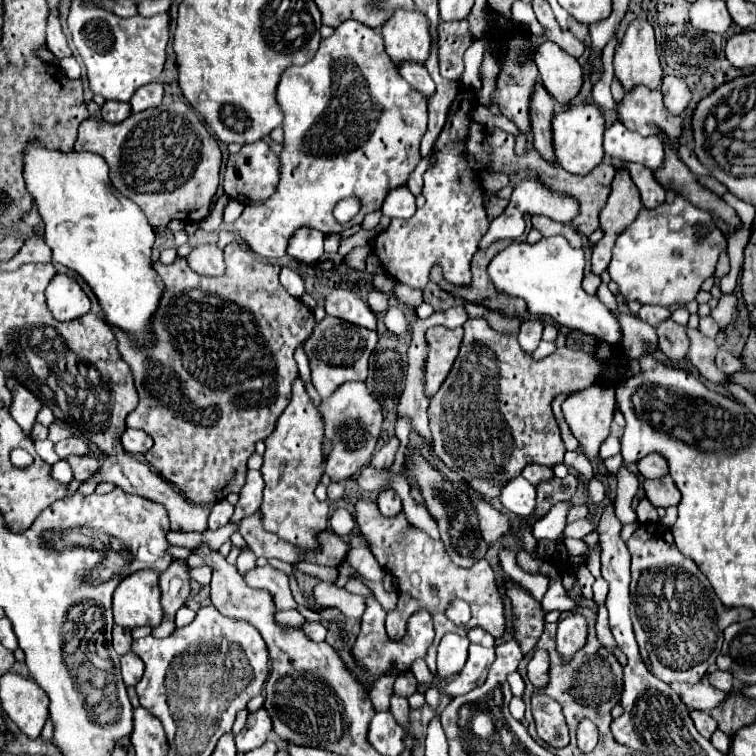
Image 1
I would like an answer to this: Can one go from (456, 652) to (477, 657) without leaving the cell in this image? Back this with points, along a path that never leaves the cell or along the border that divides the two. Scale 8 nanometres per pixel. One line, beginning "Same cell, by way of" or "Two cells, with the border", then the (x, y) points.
Two cells, with the border (442, 683), (446, 683), (446, 681), (449, 680), (449, 678), (456, 676), (464, 668), (464, 665), (466, 664), (468, 658), (469, 644)

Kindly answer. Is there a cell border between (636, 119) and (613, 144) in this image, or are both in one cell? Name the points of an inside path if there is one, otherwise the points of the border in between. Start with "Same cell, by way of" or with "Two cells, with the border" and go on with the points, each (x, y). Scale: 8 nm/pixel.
Two cells, with the border (617, 118), (620, 118), (623, 121), (623, 124), (630, 131), (639, 133), (644, 137), (649, 137), (652, 135), (662, 137)

